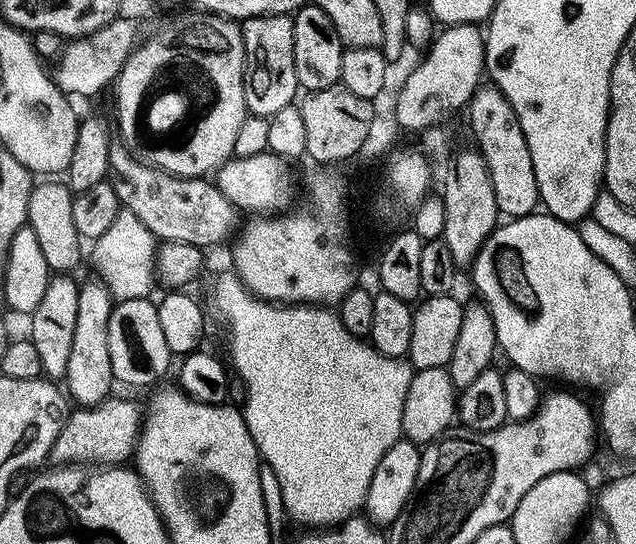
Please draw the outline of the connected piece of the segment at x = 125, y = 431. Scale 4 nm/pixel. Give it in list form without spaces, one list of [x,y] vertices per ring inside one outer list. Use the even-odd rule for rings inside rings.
[[[108,398],[88,410],[77,410],[67,420],[67,428],[74,432],[68,440],[65,434],[57,437],[55,456],[61,462],[100,462],[105,466],[113,466],[134,455],[137,451],[139,433],[142,431],[143,412],[133,400],[114,400]]]

